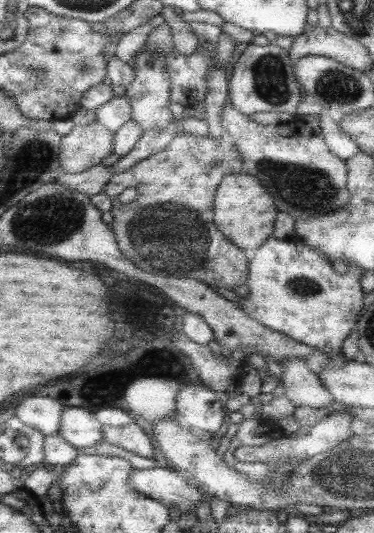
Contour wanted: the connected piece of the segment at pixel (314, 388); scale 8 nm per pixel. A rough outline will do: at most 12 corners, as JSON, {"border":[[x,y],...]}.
{"border":[[299,358],[281,362],[280,381],[292,406],[333,403]]}

